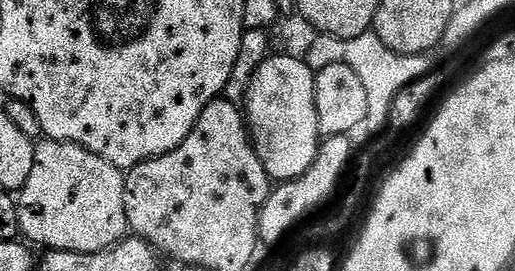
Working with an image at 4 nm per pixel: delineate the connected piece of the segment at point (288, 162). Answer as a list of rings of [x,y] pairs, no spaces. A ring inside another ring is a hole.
[[[288,55],[268,56],[261,67],[257,67],[257,75],[253,75],[251,86],[245,98],[245,120],[249,136],[257,155],[265,167],[267,176],[275,183],[295,181],[315,162],[321,144],[321,134],[317,123],[317,103],[315,102],[316,70],[309,68],[306,60]]]

